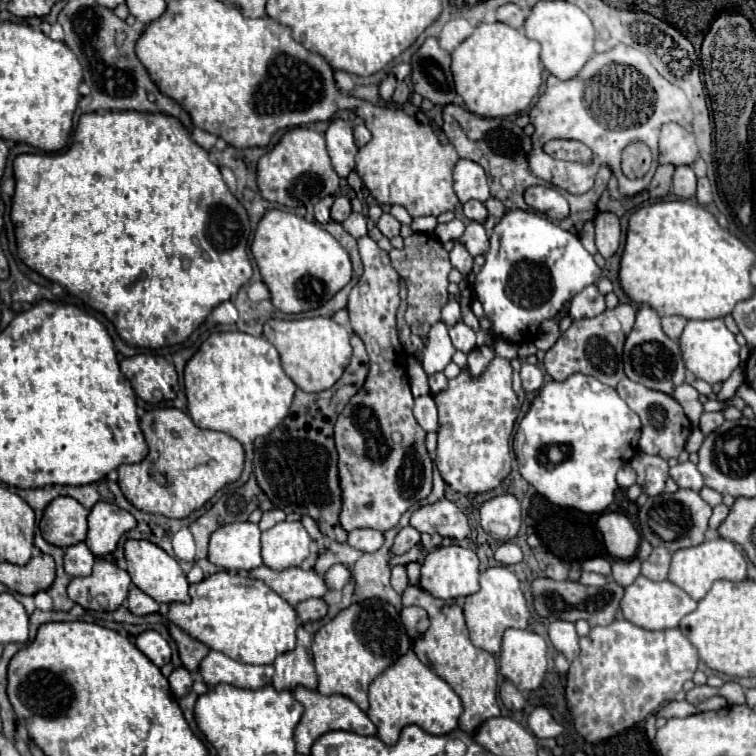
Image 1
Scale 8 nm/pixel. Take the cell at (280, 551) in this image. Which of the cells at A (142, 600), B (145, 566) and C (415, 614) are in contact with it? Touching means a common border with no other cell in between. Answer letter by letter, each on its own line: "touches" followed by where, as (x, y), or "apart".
A: apart
B: apart
C: apart

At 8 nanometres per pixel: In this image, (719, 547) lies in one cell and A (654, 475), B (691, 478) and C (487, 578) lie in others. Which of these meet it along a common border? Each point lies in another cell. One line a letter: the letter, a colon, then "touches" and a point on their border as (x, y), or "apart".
A: apart
B: apart
C: apart

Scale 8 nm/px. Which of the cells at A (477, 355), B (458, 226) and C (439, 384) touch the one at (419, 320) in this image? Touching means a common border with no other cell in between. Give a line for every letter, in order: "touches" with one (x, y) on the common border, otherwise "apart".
A: apart
B: touches (437, 238)
C: apart

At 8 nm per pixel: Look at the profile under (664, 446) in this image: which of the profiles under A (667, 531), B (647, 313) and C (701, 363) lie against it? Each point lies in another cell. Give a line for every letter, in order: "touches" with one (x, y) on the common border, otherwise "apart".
A: apart
B: touches (647, 387)
C: apart

